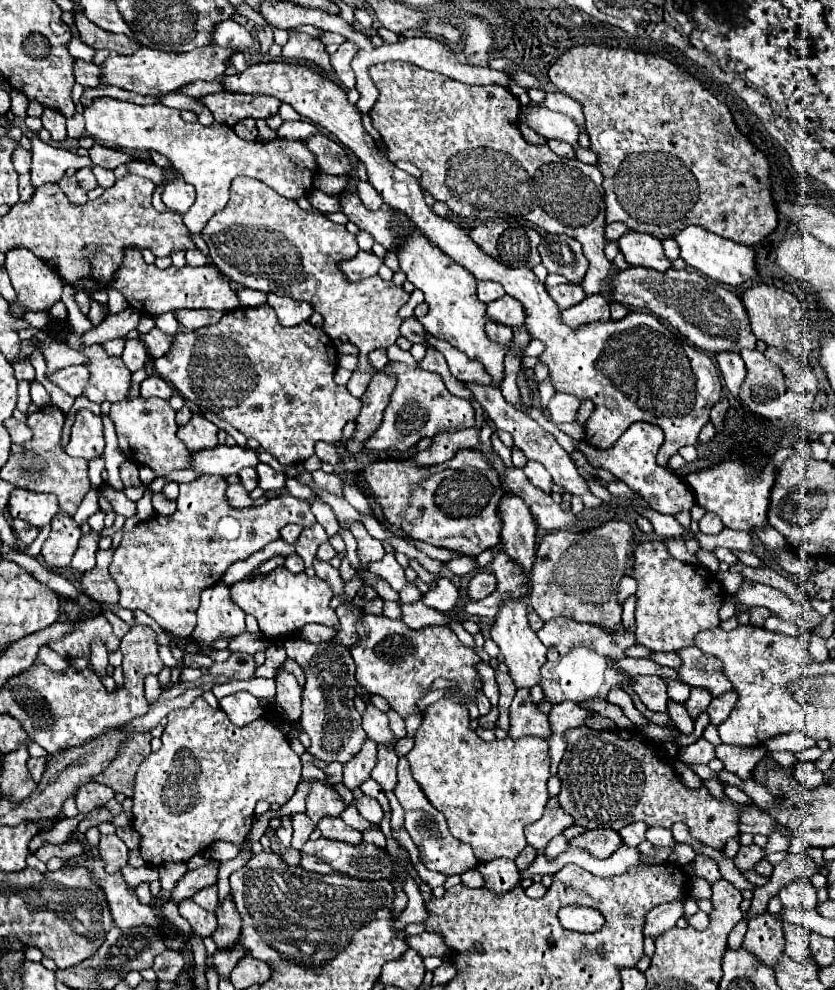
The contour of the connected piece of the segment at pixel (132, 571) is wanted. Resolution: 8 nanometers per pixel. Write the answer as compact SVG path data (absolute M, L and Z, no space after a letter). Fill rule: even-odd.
M202 475L190 483L182 483L176 513L172 513L170 517L150 517L138 523L130 533L124 533L122 543L114 551L114 559L110 565L110 575L116 581L120 593L120 601L118 601L120 607L132 611L140 609L146 615L150 615L162 629L168 629L174 635L186 639L190 637L196 625L196 609L200 605L202 589L216 585L232 563L244 561L252 553L268 545L270 541L276 541L278 531L284 525L298 523L302 527L310 527L312 523L316 523L310 503L296 499L288 493L268 499L260 507L234 509L226 499L226 485L228 485L226 479L220 475L208 475L208 477Z

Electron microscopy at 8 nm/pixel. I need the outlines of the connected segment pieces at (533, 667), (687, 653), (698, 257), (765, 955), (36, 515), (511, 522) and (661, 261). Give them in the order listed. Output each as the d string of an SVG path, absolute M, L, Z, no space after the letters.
M516 599L516 601L508 601L500 607L500 613L496 617L496 623L492 627L492 639L496 641L496 645L500 647L500 653L506 659L506 667L510 669L510 677L514 681L514 685L520 687L534 687L540 683L542 675L540 675L540 667L546 661L546 647L544 643L536 637L536 633L530 629L528 625L528 617L526 617L526 599Z
M696 647L680 649L676 653L682 659L682 665L676 671L686 685L708 689L712 697L722 697L732 689L730 681L722 675L722 663L718 663L714 657Z
M686 227L684 231L680 231L676 237L676 243L680 245L680 257L694 267L696 271L700 271L702 275L710 277L716 283L724 283L730 287L740 287L742 283L750 281L756 277L756 265L754 265L754 249L728 241L720 235L714 235L702 227Z
M770 911L752 915L748 921L748 933L744 937L744 945L762 963L774 967L784 951L782 921L778 921L776 915Z
M14 489L10 503L10 515L14 519L22 519L34 527L44 527L52 521L52 517L60 511L54 495L32 493L26 489Z
M504 495L500 503L500 519L504 553L514 559L526 573L530 573L536 547L536 529L530 509L526 509L526 503L520 497Z
M630 231L620 237L618 245L630 265L650 267L650 269L656 269L662 273L672 267L672 261L664 255L662 243L648 233L632 233Z

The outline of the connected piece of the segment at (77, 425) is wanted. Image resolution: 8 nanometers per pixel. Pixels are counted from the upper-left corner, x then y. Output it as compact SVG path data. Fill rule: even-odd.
M88 409L76 413L76 421L72 425L70 441L64 447L70 457L82 457L86 461L94 457L102 457L104 453L104 425L102 417L94 415Z

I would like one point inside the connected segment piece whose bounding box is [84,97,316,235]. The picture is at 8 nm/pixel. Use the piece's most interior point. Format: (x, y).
(209, 158)

